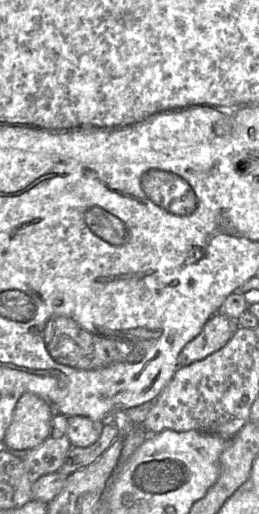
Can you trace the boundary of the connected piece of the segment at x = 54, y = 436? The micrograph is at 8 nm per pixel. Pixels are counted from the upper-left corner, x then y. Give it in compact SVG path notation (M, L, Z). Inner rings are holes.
M55 413L48 438L40 446L24 450L26 453L21 458L35 478L57 472L64 463L68 452L72 448L67 428L68 417Z

